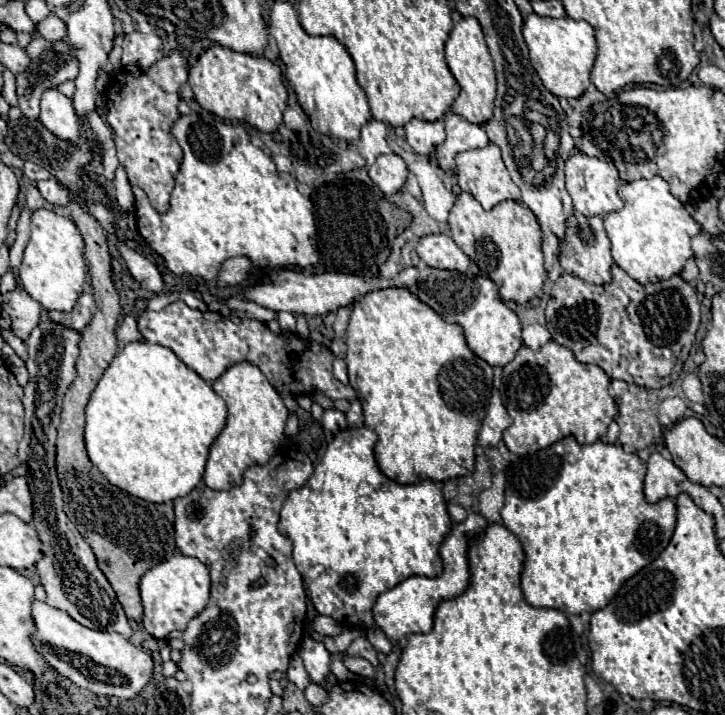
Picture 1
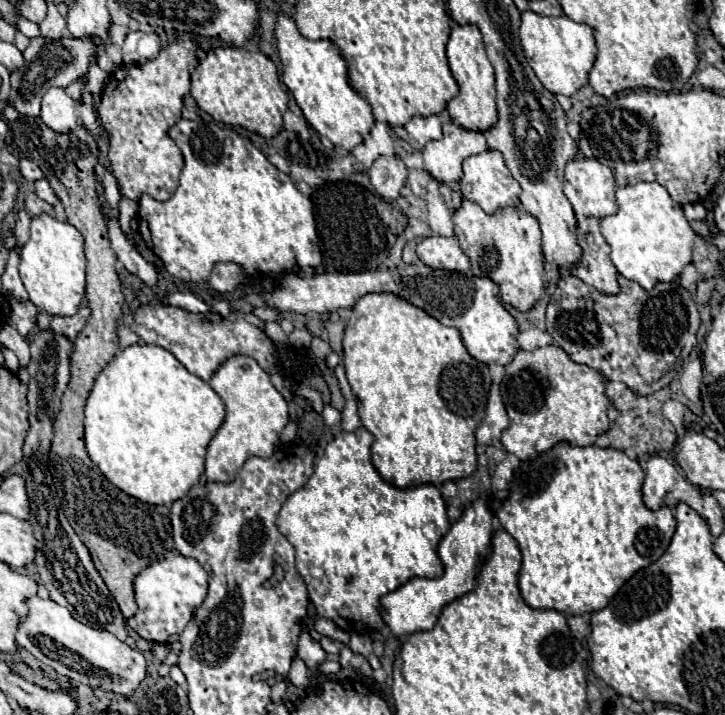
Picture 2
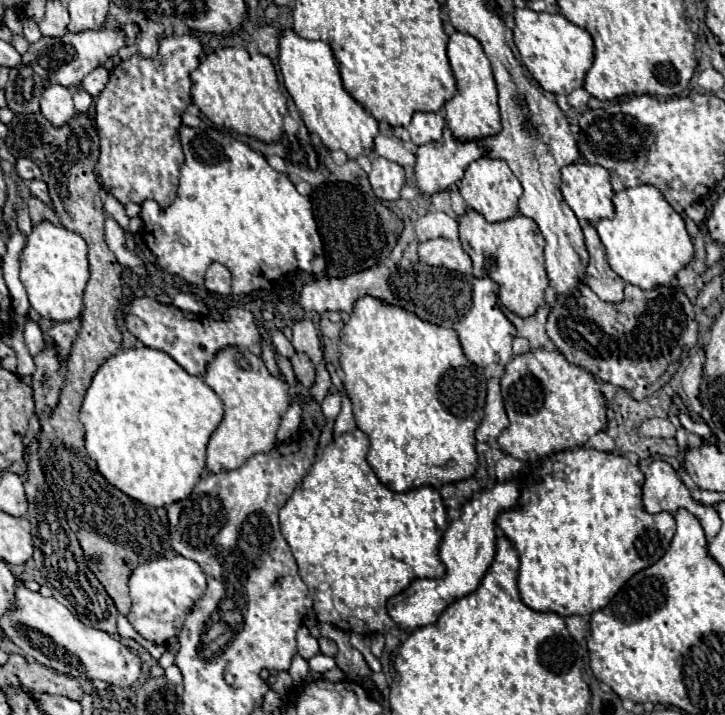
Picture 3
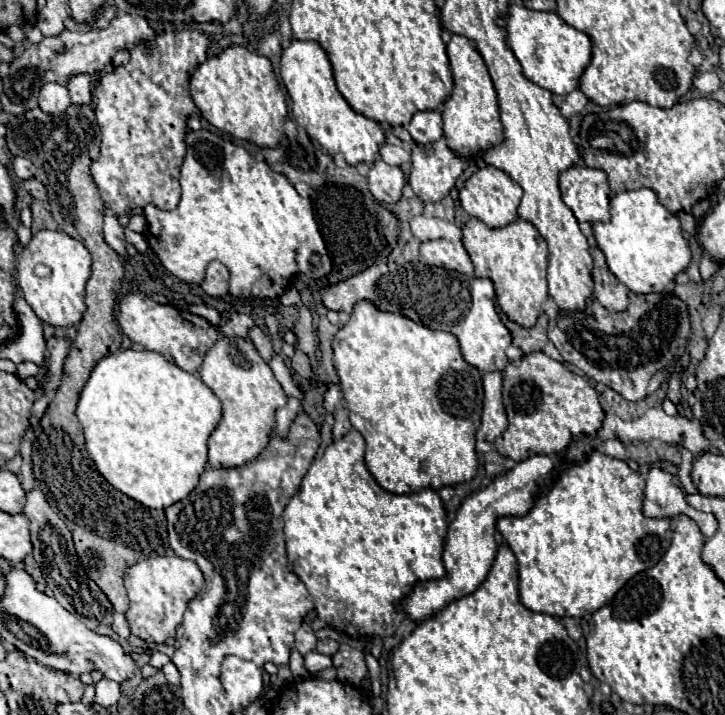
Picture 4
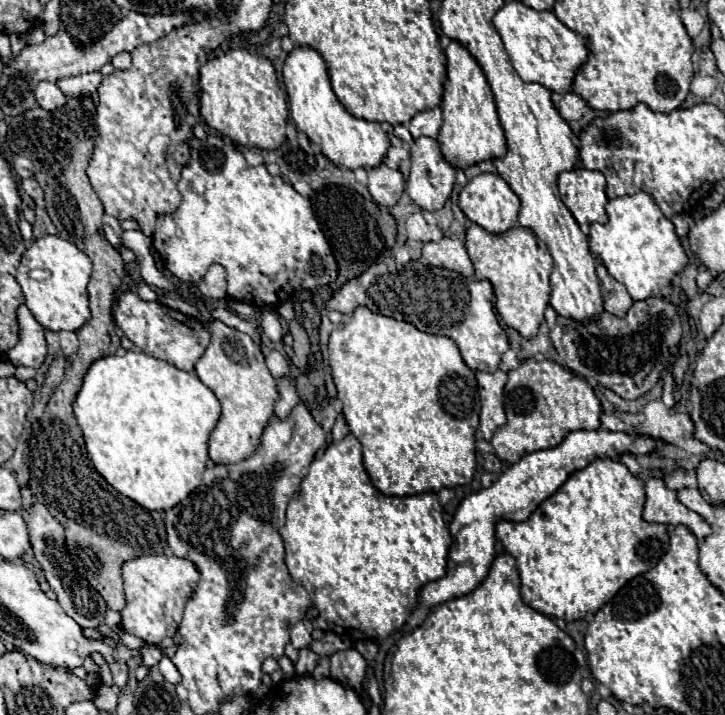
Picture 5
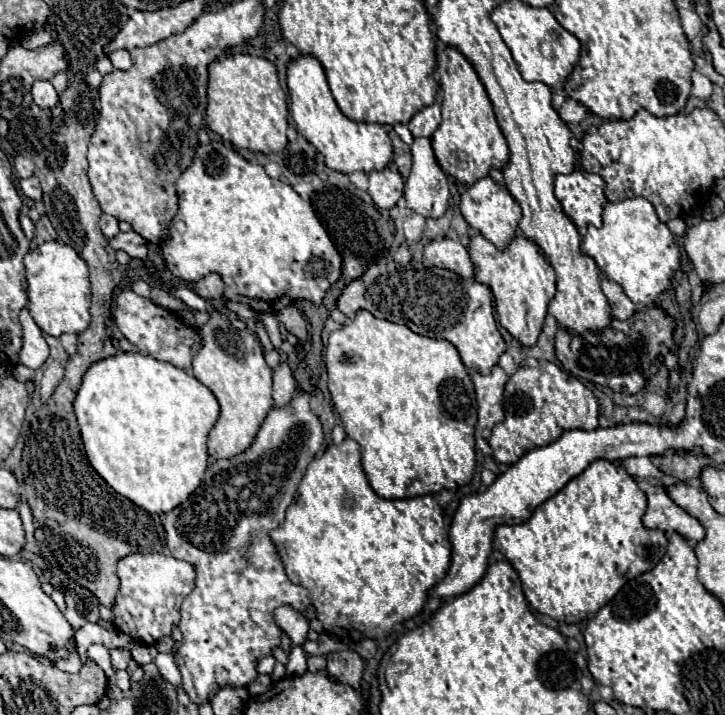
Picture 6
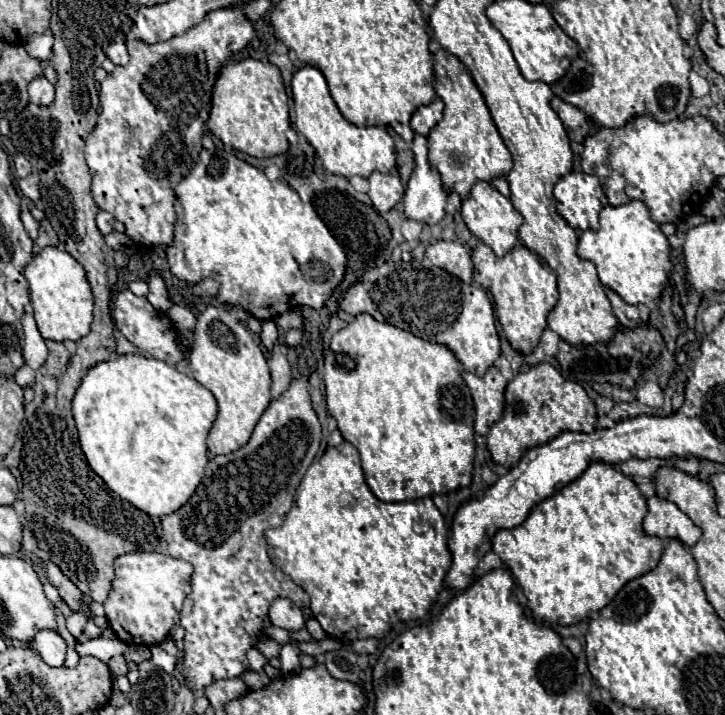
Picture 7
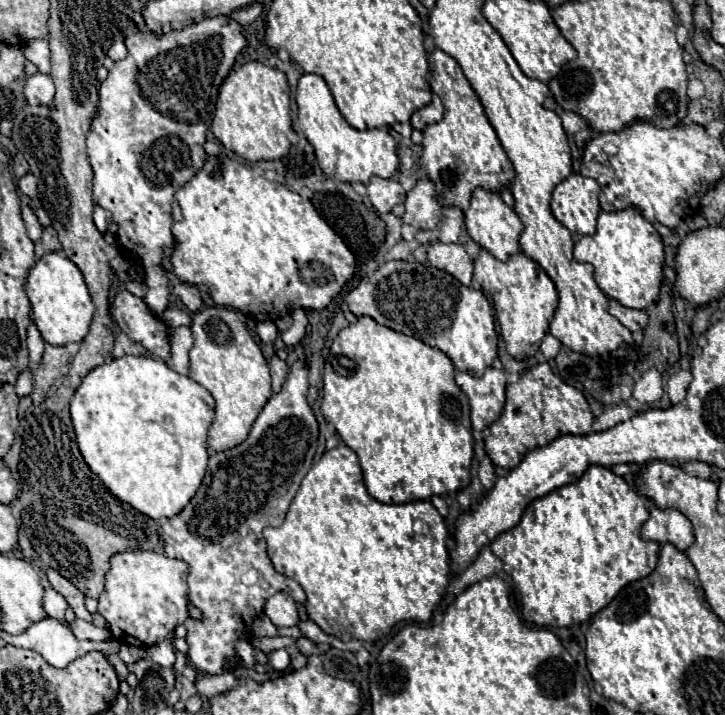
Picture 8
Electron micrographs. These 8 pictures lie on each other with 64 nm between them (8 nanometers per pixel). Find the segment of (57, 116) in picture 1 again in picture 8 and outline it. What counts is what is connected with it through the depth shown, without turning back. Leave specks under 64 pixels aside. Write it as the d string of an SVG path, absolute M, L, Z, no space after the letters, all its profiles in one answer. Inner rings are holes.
M42 72L28 76L26 84L24 84L24 96L26 96L28 104L48 104L48 102L52 102L52 96L54 96L52 78L48 74L42 74Z

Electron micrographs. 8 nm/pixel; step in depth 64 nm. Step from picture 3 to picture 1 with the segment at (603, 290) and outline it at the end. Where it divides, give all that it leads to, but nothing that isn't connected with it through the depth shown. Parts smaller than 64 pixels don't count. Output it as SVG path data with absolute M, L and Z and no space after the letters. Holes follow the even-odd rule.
M574 212L568 220L568 228L566 228L566 244L562 244L560 248L560 266L572 274L578 276L590 284L610 284L612 282L612 268L614 260L610 256L610 240L604 232L602 226L602 218L596 216L596 220L590 220L586 216L582 216L580 212Z

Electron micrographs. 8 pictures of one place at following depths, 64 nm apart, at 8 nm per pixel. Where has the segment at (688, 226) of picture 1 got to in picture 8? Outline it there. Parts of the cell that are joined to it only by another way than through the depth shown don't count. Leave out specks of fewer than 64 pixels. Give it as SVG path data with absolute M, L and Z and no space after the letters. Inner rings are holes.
M636 208L620 212L600 212L598 226L592 236L582 236L574 246L574 260L594 266L598 288L618 300L626 308L644 310L656 300L662 282L664 246L654 226L640 216Z

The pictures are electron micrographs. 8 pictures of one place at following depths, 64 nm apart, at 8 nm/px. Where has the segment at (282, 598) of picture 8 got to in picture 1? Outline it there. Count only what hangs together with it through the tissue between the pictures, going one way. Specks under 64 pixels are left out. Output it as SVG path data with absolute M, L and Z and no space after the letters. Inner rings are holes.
M304 636L298 654L304 660L310 680L322 684L330 674L330 652L324 648L324 644L312 640L310 636Z

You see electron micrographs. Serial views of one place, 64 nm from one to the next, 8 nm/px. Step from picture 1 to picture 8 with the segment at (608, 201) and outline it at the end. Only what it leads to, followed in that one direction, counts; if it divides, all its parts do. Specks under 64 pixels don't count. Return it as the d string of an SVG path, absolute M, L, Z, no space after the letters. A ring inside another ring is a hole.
M570 174L552 192L552 214L572 234L596 232L596 218L600 214L598 204L600 186L592 178Z

